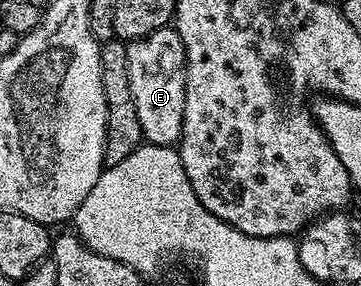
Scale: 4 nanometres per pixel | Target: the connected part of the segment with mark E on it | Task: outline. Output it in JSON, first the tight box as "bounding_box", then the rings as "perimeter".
{"bounding_box":[127,25,185,147],"perimeter":[[[172,25],[159,28],[127,45],[127,80],[131,80],[131,96],[139,115],[139,128],[150,146],[176,147],[183,132],[183,96],[185,95],[185,49],[179,32]]]}

